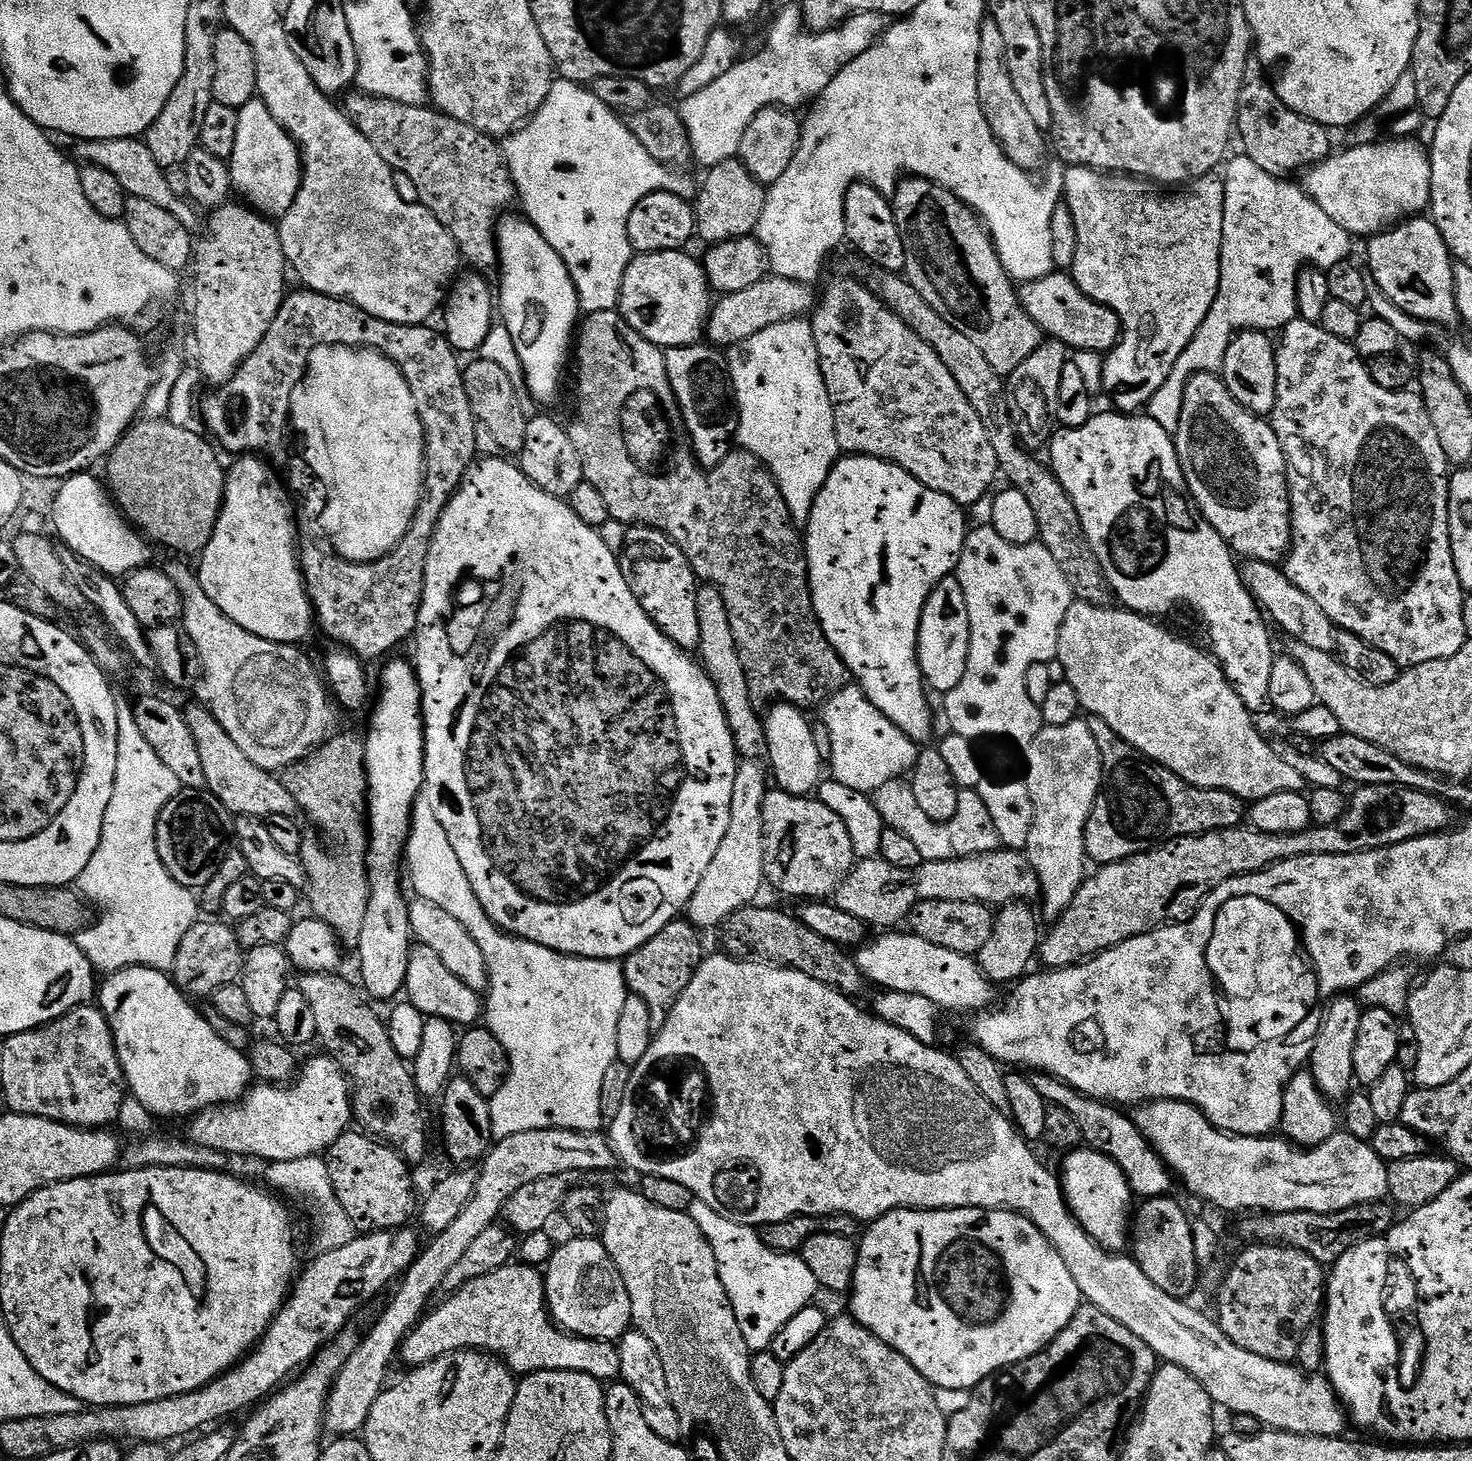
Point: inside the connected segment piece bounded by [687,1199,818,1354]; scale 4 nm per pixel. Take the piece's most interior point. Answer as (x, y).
(767, 1289)

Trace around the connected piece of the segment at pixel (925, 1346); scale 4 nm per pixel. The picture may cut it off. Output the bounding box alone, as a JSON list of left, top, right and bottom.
[850,1208,1082,1388]

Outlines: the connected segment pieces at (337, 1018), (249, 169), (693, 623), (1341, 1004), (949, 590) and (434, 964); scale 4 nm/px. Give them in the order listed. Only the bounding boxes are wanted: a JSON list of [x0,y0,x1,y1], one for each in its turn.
[[299,972,428,1166],[230,98,300,218],[619,526,698,650],[1310,994,1363,1101],[916,575,970,694],[404,943,484,1028]]

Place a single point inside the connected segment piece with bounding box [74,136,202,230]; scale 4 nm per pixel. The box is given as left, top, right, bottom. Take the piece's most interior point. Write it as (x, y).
(129, 159)

